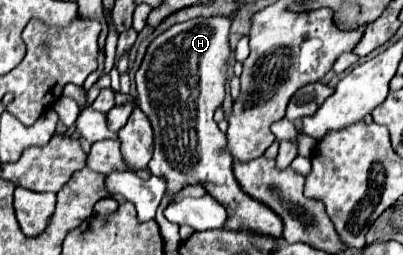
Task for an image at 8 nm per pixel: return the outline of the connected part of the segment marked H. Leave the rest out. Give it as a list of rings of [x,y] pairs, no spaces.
[[[225,16],[195,18],[189,22],[171,26],[167,32],[163,32],[149,44],[143,64],[137,70],[137,78],[135,78],[139,108],[147,114],[155,132],[155,152],[147,168],[153,176],[159,176],[165,180],[167,190],[163,198],[173,198],[187,186],[203,186],[209,196],[213,196],[217,202],[221,202],[227,208],[229,220],[225,224],[225,230],[233,230],[233,232],[249,230],[255,234],[279,238],[281,220],[267,206],[261,206],[257,200],[249,198],[237,186],[237,180],[233,178],[233,170],[231,170],[233,156],[227,152],[227,136],[217,128],[213,120],[217,106],[221,106],[225,98],[225,82],[227,82],[225,70],[227,70],[227,60],[231,58],[229,38],[227,38],[229,26],[231,26],[231,20]]]

